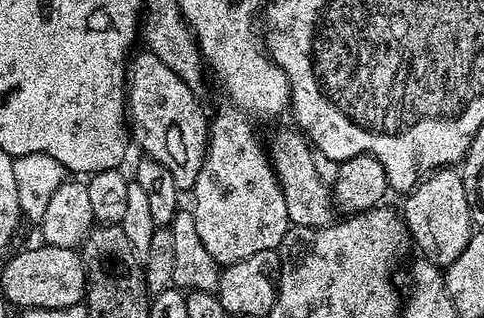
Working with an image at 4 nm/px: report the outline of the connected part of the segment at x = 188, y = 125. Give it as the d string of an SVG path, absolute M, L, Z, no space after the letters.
M147 49L139 51L128 60L125 72L127 126L132 142L136 146L138 143L148 158L159 161L159 165L167 165L171 177L175 177L178 192L192 192L209 149L210 116L205 116L197 100L198 92L192 91L179 77L175 77L175 73L171 73L171 69L155 57L155 53Z

